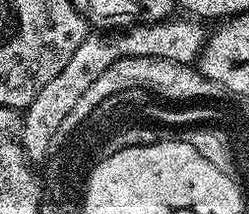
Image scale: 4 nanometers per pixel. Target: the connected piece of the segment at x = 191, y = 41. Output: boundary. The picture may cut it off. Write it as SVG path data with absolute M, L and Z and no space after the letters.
M192 17L176 18L159 19L157 23L137 23L134 27L123 29L96 29L89 33L82 41L82 45L78 45L78 50L71 55L70 61L66 61L62 73L57 73L43 87L42 93L38 93L38 97L34 97L34 101L30 101L30 105L23 108L20 140L29 160L37 161L36 159L40 159L40 161L44 161L49 158L54 147L52 138L59 133L60 126L64 122L69 122L74 105L78 105L78 97L82 97L82 93L86 93L86 89L90 89L90 85L94 85L95 79L102 73L106 73L106 69L110 69L110 65L114 65L114 61L122 61L122 57L162 57L166 61L174 61L175 63L195 64L200 58L200 50L204 47L205 24Z

